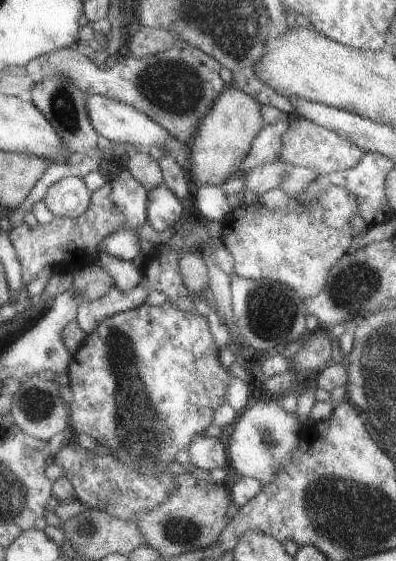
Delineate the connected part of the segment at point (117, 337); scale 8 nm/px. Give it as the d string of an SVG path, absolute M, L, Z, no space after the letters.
M175 303L141 304L107 317L90 332L73 354L66 374L73 391L70 428L85 432L110 449L113 458L138 473L153 475L187 450L191 441L212 424L216 408L226 402L226 382L230 365L219 362L218 346L209 332L208 322L197 311L187 312Z

